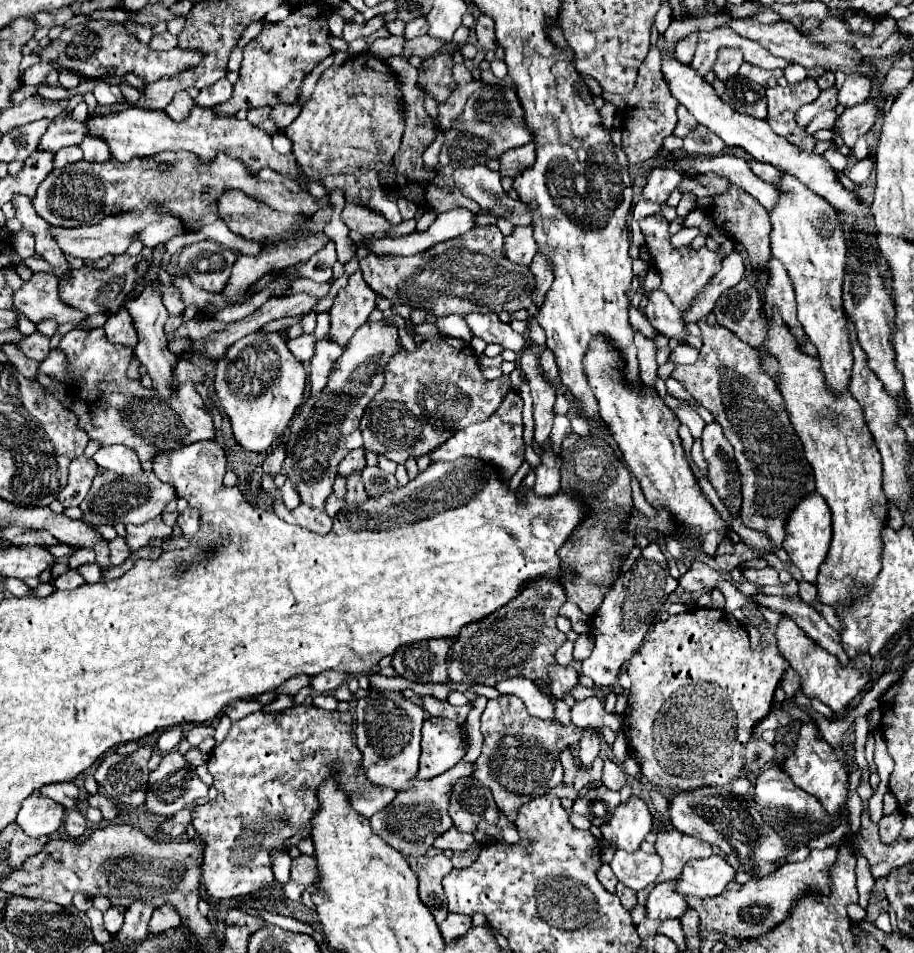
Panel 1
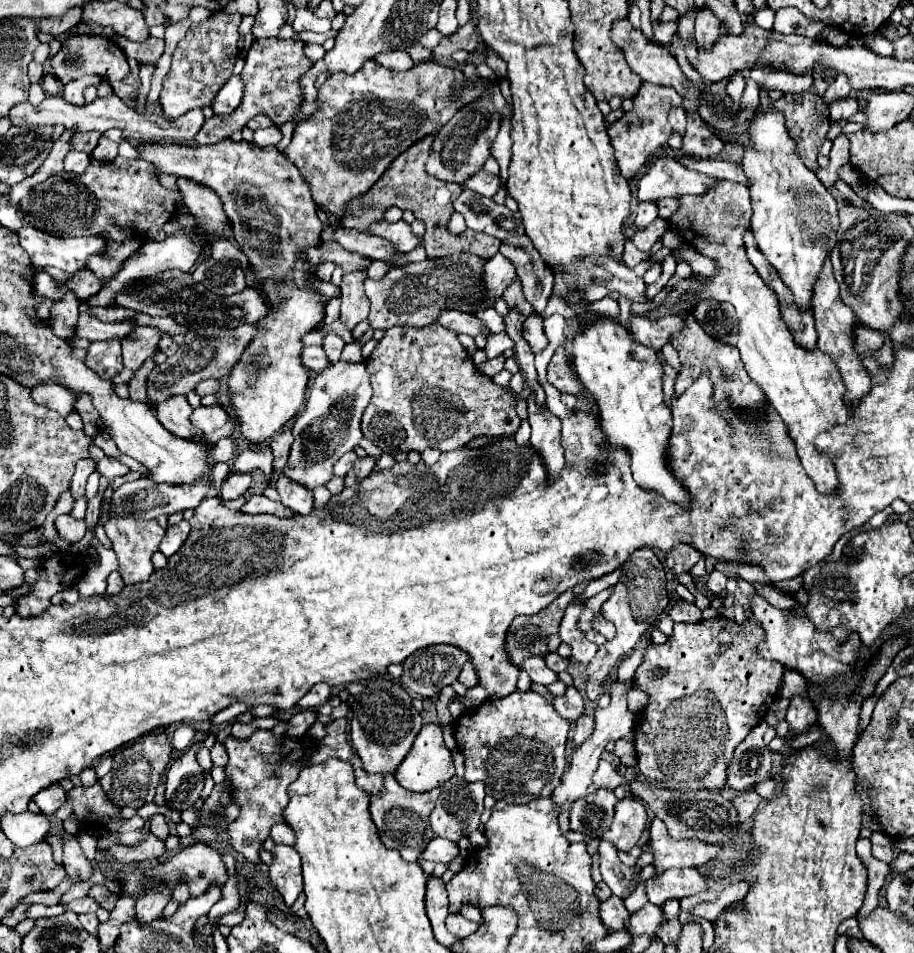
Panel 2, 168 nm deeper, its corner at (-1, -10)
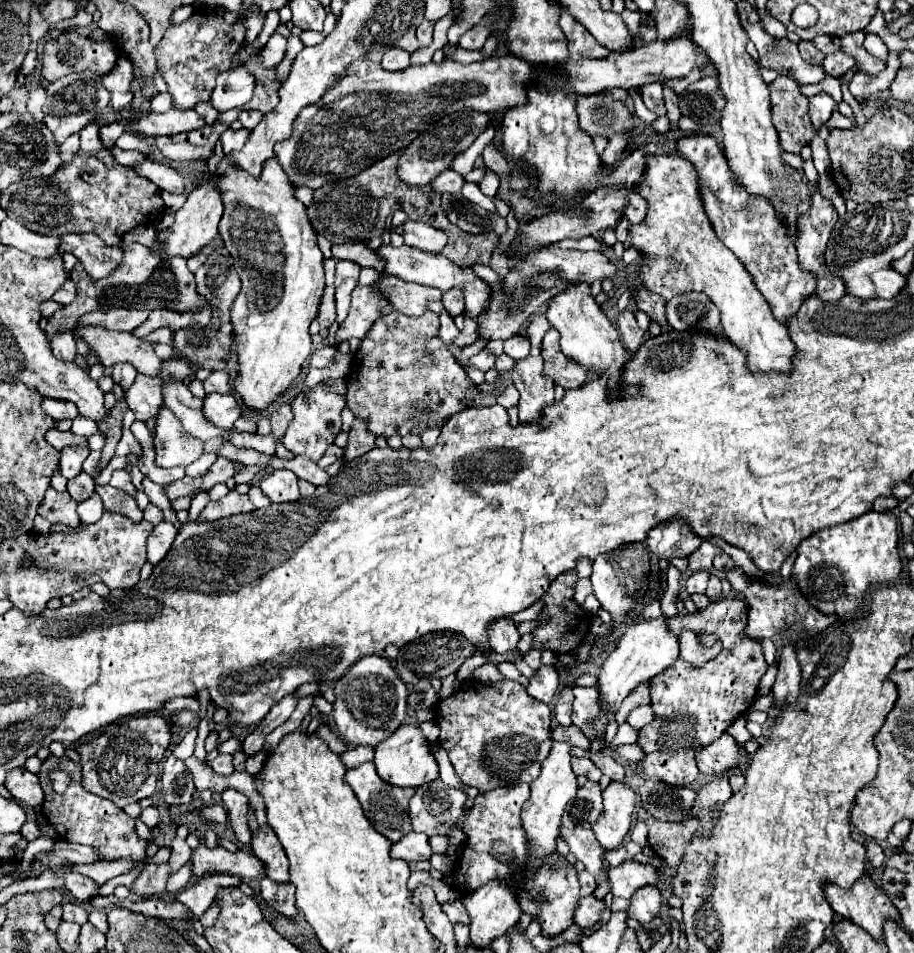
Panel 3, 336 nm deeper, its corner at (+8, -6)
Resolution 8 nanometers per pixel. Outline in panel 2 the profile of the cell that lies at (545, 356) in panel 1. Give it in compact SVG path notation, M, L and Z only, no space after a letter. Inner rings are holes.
M567 346L557 348L555 356L551 358L549 366L547 366L547 380L549 384L553 384L559 392L569 392L569 394L577 394L579 392L579 382L573 376L573 370L569 366L569 352Z

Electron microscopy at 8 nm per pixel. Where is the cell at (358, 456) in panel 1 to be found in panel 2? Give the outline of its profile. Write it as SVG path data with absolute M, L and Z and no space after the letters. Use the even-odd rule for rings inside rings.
M347 452L347 454L343 454L343 456L335 462L335 468L333 468L335 476L345 478L345 474L353 468L353 464L355 464L357 460L359 460L359 458L357 458L357 454L355 454L355 452Z

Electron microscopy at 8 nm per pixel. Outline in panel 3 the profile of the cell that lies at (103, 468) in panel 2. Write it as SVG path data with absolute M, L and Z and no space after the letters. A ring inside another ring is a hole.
M54 424L48 432L46 432L46 442L50 442L50 446L54 446L56 450L62 450L64 446L72 446L72 444L86 444L86 436L76 436L70 430L62 432L58 430L58 426Z

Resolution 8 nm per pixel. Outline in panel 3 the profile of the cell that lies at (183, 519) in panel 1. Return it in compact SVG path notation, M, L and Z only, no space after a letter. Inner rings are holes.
M162 520L158 526L154 526L154 532L148 538L148 562L152 566L156 566L168 554L174 538L176 538L176 528L170 522Z

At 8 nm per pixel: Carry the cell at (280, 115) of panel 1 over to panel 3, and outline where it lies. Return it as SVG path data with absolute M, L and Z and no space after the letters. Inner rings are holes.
M242 128L242 130L238 130L238 132L234 132L234 130L226 130L226 132L220 136L224 154L230 154L232 150L242 150L242 146L246 144L248 134L250 134L250 132L248 132L246 128Z

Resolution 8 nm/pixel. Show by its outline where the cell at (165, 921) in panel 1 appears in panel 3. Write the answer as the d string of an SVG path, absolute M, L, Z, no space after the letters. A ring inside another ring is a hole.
M186 862L178 872L174 872L168 880L168 886L166 886L166 892L168 894L176 894L180 890L184 890L190 882L190 876L192 876L192 862Z

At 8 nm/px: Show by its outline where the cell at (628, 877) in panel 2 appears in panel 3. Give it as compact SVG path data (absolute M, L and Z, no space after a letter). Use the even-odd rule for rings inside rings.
M560 826L560 838L568 844L570 852L576 856L576 860L580 860L586 866L590 874L594 874L596 878L604 876L606 872L606 862L602 858L604 848L598 846L598 840L594 838L592 830L586 830L586 828L568 830Z

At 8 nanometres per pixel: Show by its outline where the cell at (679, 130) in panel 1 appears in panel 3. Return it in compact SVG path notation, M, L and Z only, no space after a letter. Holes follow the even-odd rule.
M648 84L644 88L640 88L642 92L642 100L648 106L648 110L652 110L656 116L666 116L666 108L664 108L664 100L662 100L662 84Z

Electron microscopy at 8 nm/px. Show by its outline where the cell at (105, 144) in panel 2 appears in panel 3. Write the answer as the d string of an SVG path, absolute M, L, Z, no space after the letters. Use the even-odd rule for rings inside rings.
M114 122L110 126L100 126L100 138L104 142L104 146L112 148L116 144L116 140L126 132L126 126L120 122Z

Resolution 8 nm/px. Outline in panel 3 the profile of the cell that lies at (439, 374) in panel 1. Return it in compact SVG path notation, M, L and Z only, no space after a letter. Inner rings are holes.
M390 312L374 322L358 352L352 358L352 370L346 378L346 404L354 416L364 418L374 436L384 434L420 434L426 426L438 426L452 414L474 404L480 392L466 376L448 348L432 354L424 352L424 342L438 336L438 316L426 312L418 318Z

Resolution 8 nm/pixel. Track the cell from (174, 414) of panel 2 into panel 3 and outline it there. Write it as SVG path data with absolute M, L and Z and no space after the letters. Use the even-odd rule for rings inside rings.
M162 408L158 412L154 446L156 446L154 462L160 468L188 466L204 454L202 442L192 438L168 408Z

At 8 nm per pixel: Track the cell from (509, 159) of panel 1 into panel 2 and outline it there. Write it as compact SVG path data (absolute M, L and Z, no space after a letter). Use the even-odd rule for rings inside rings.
M481 170L479 174L475 174L475 178L469 178L469 182L465 182L465 186L471 188L473 192L479 192L481 196L493 198L503 184L501 184L501 176L493 176L493 174L487 174L485 170Z

